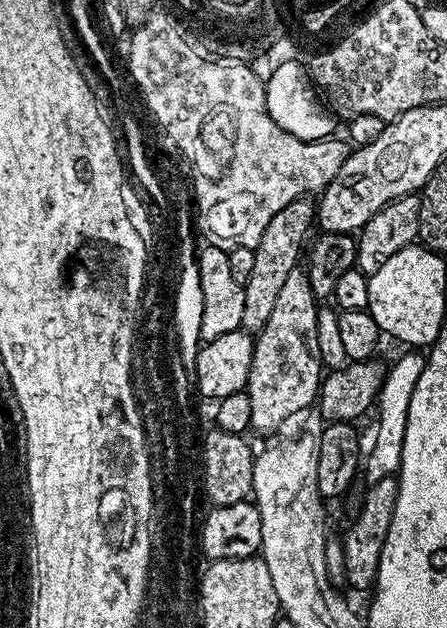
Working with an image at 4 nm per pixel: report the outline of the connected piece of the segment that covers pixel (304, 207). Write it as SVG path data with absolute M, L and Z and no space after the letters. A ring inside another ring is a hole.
M311 195L299 196L290 206L282 206L266 230L262 230L262 238L258 238L258 246L255 248L254 267L250 278L244 283L244 297L246 302L242 309L241 329L249 334L258 334L270 322L270 314L274 310L278 293L282 286L286 286L286 277L301 263L302 253L309 239L308 227L314 224L318 216L318 204ZM304 239L305 244L304 244ZM301 251L301 252L300 252Z

